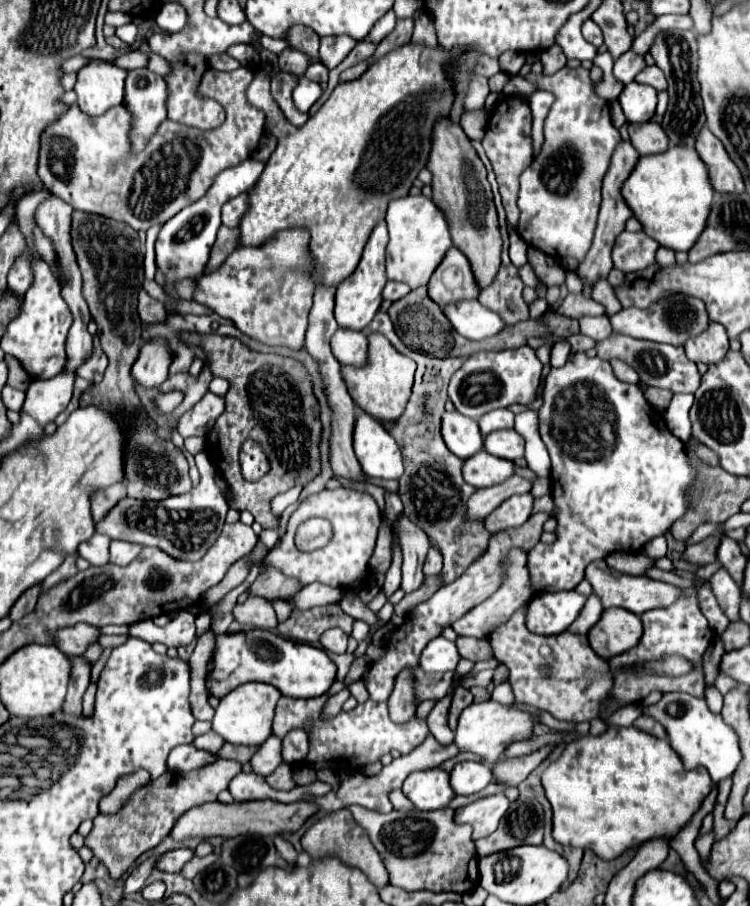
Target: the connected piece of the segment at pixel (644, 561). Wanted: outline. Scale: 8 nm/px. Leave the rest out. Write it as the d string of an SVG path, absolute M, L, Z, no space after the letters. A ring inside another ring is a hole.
M613 553L607 557L607 565L625 575L645 575L647 569L655 567L655 559L645 553Z

